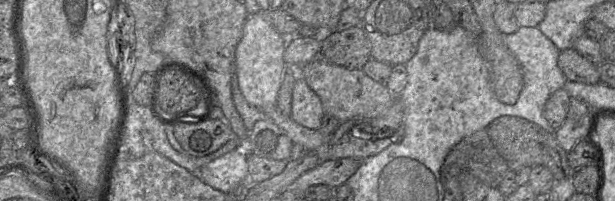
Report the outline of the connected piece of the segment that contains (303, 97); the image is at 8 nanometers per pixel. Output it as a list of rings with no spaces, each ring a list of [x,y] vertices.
[[[298,75],[292,94],[291,118],[306,128],[319,130],[324,114],[320,97]]]

